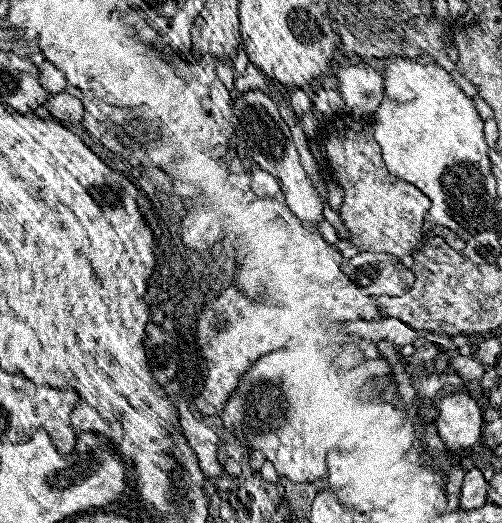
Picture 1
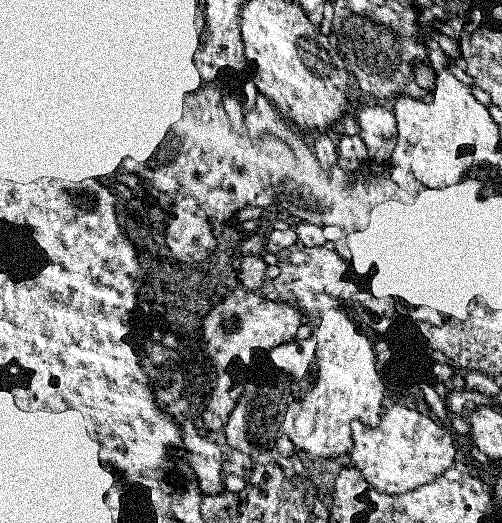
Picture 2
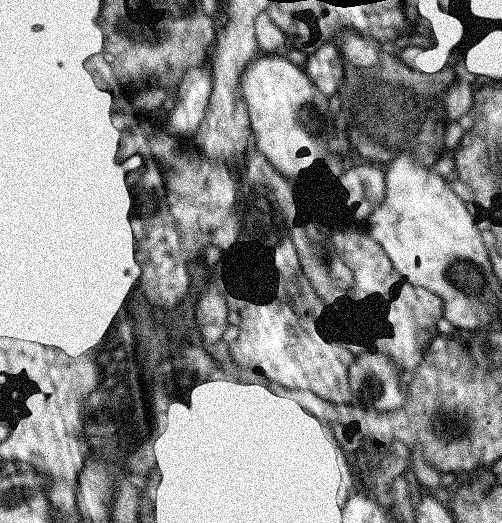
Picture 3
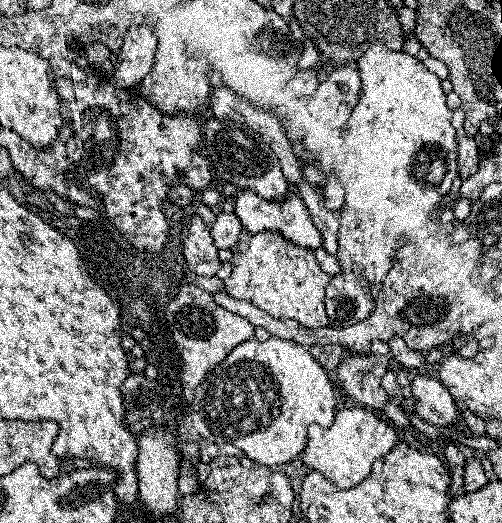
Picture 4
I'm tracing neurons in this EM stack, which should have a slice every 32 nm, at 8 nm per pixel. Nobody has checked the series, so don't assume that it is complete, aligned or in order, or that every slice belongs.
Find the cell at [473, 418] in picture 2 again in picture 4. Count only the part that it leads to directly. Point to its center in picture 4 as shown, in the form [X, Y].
[435, 403]

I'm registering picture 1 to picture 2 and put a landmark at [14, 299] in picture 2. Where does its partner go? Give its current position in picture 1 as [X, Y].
[42, 280]

